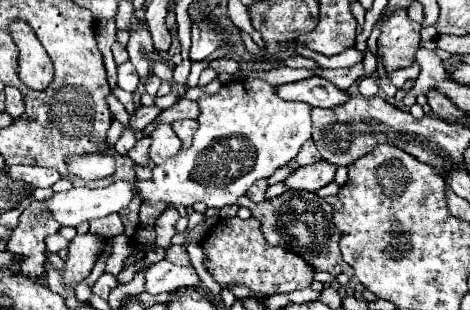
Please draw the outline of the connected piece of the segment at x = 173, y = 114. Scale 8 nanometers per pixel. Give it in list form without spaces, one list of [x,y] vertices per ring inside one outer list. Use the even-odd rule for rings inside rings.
[[[181,99],[177,105],[165,109],[151,125],[147,125],[147,127],[145,127],[145,133],[151,135],[151,129],[155,127],[155,123],[163,123],[163,121],[173,123],[173,121],[177,121],[177,119],[197,119],[197,117],[199,117],[199,105],[197,105],[197,101]]]

